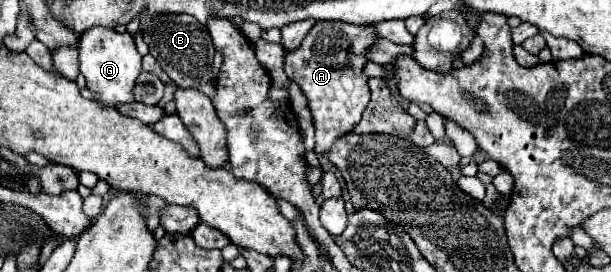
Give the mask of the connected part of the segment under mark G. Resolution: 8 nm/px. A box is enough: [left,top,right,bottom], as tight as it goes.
[78,26,142,108]

